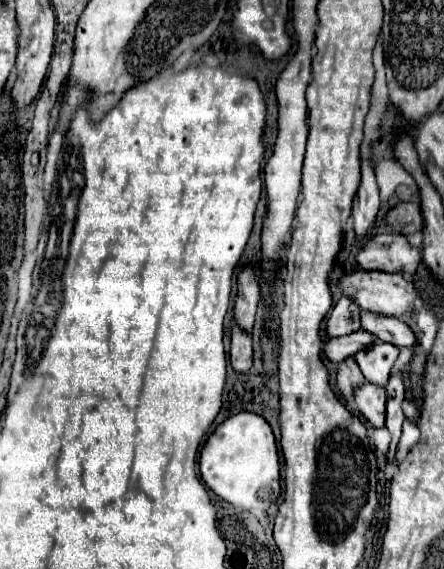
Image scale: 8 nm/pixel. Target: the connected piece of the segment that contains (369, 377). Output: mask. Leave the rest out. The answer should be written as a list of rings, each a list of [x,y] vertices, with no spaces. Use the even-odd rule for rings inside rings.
[[[381,342],[381,344],[373,344],[371,348],[365,348],[363,352],[357,352],[355,360],[367,382],[383,386],[389,380],[397,354],[399,354],[399,348],[395,348],[393,344]]]

